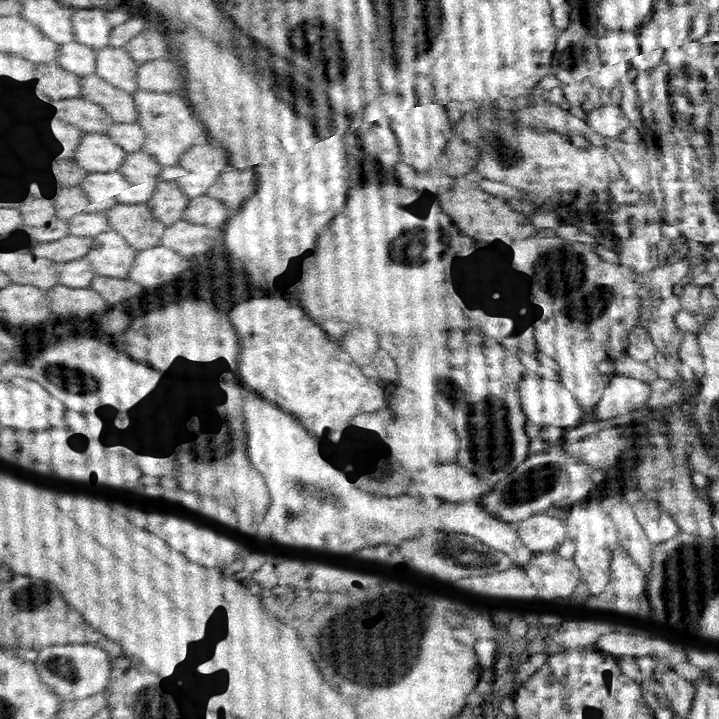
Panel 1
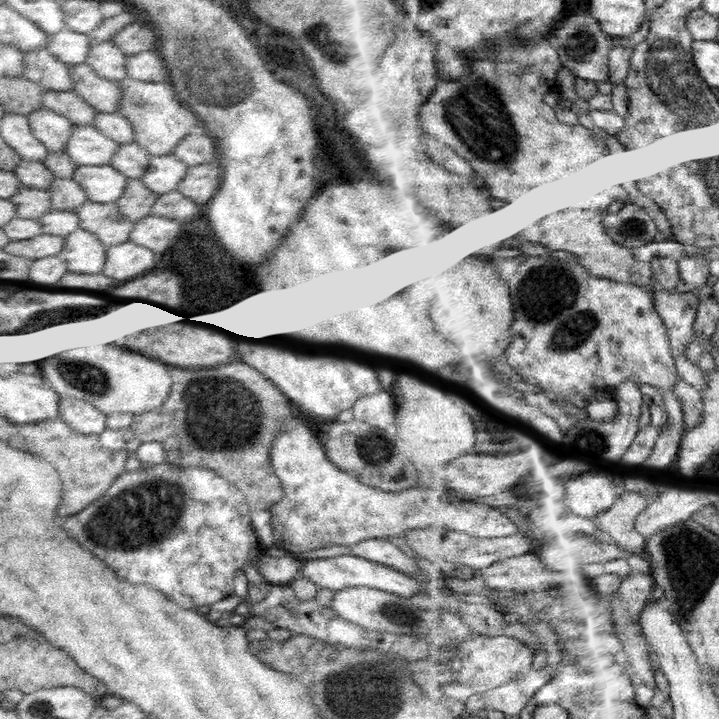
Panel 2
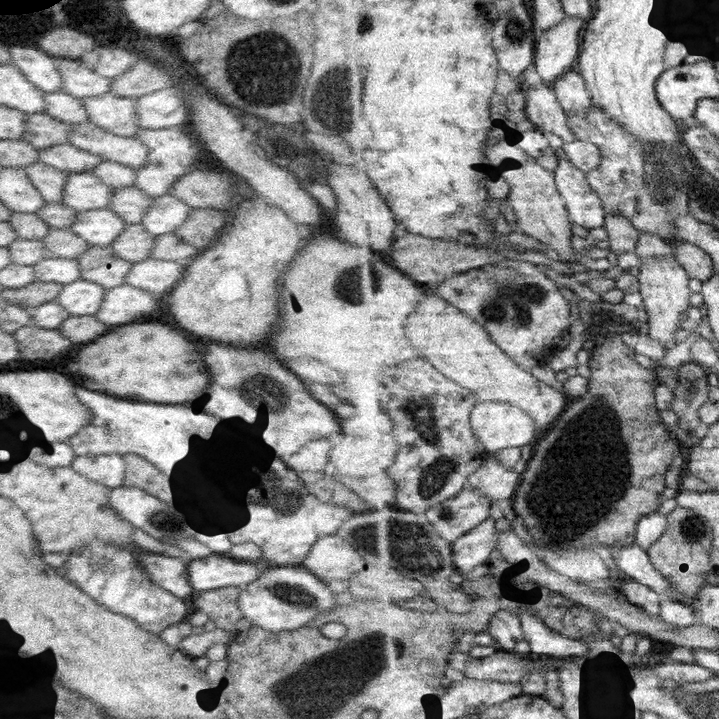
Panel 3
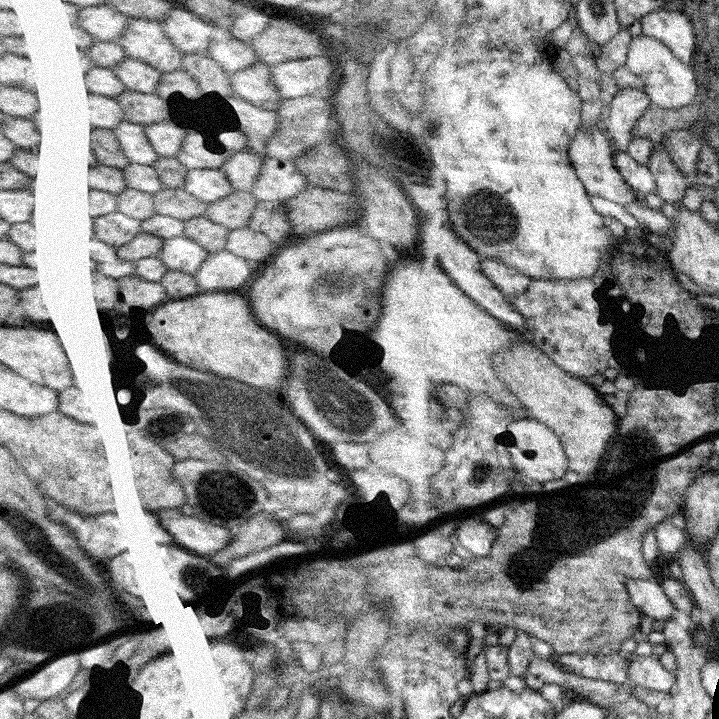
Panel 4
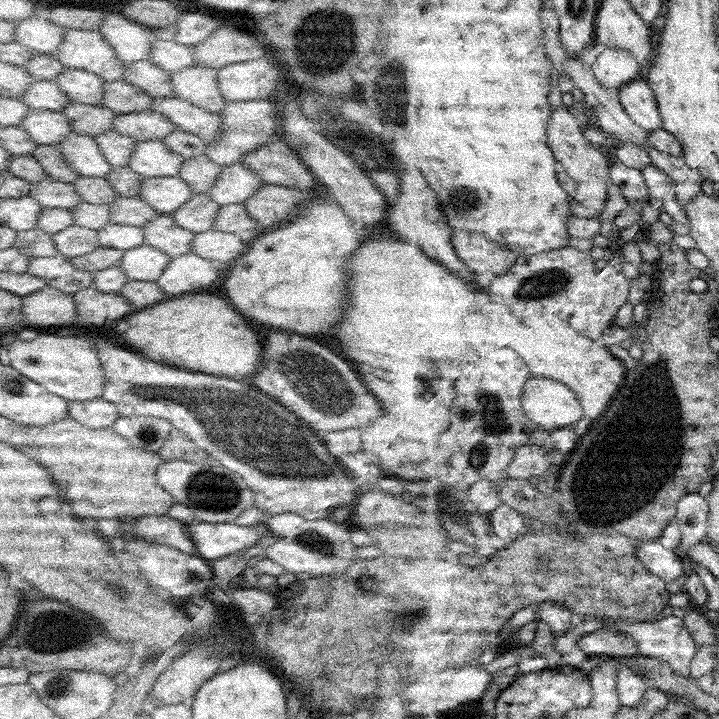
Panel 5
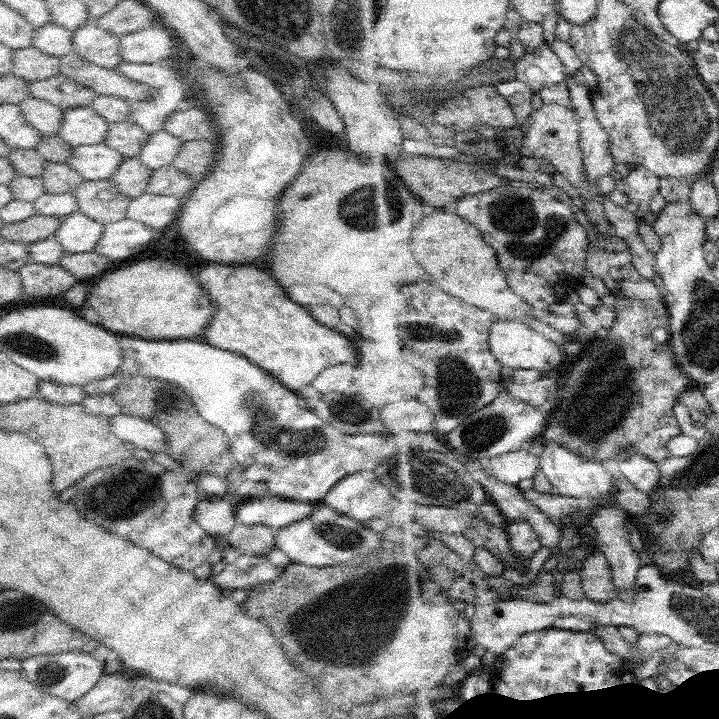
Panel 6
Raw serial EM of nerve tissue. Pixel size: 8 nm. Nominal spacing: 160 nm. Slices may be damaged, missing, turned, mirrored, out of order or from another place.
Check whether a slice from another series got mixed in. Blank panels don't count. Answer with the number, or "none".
none

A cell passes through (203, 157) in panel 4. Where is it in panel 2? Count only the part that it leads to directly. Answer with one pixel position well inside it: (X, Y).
(85, 147)

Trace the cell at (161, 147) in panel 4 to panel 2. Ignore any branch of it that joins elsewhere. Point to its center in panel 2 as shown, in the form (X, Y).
(53, 131)

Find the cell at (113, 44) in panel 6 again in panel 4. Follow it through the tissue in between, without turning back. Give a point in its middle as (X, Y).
(253, 84)

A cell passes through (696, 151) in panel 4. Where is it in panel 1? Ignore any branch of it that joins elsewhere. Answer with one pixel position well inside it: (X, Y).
(620, 50)

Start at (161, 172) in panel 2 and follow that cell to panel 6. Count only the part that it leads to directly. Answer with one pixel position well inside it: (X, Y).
(158, 150)

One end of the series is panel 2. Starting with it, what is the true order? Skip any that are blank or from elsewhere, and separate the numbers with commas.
2, 1, 6, 3, 5, 4

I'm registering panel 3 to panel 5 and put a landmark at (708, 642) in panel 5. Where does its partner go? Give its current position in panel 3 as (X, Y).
(666, 662)

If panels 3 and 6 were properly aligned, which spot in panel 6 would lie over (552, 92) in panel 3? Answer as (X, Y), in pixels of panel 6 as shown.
(563, 17)

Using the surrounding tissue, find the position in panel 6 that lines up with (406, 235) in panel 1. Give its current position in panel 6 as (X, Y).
(354, 194)

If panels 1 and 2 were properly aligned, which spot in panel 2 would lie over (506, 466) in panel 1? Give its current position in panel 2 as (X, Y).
(518, 462)

